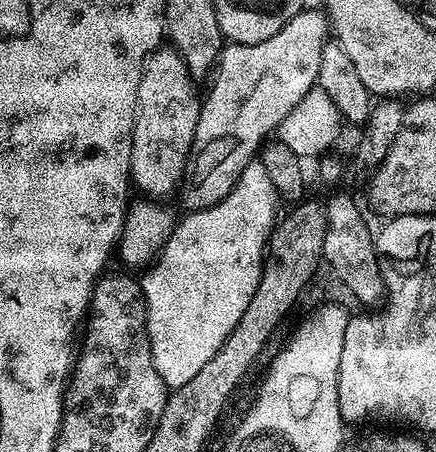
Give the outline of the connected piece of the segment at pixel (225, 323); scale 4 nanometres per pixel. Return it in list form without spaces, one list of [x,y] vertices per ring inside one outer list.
[[[259,158],[253,160],[240,172],[238,182],[214,206],[189,211],[188,216],[175,221],[168,241],[160,249],[154,263],[142,276],[144,290],[144,314],[148,321],[150,350],[154,366],[168,389],[190,382],[198,370],[224,345],[225,338],[234,330],[238,318],[246,310],[250,298],[260,281],[262,257],[268,237],[278,219],[278,197],[266,168]]]

